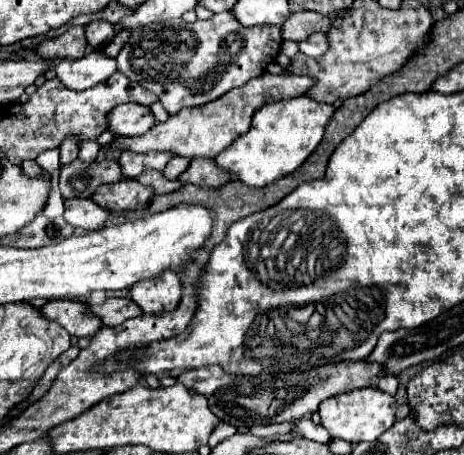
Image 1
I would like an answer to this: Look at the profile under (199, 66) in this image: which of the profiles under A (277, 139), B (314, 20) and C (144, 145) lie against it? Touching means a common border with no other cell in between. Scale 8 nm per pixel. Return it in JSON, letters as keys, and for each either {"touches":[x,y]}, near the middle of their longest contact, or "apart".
{"A":"apart","B":{"touches":[281,34]},"C":{"touches":[219,97]}}

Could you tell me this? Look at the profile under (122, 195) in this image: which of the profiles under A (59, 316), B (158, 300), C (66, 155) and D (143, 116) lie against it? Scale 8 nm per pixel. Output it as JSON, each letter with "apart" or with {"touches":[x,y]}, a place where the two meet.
{"A":"apart","B":"apart","C":"apart","D":"apart"}

